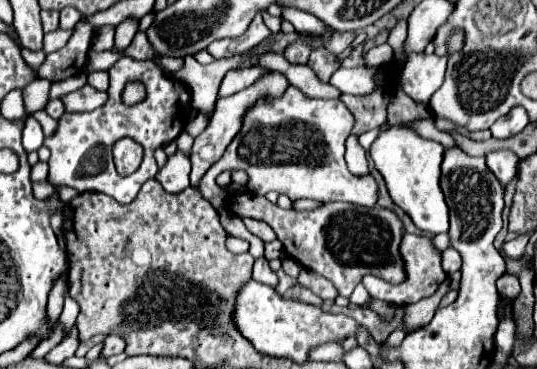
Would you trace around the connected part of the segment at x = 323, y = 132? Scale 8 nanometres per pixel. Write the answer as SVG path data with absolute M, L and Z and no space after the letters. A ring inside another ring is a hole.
M288 86L280 98L258 100L244 116L244 126L226 148L224 156L204 174L200 194L210 200L219 214L222 228L230 236L250 242L254 258L264 256L264 242L250 234L246 226L228 212L228 194L216 186L216 176L224 170L244 170L249 176L247 190L256 196L269 191L286 194L290 200L312 199L319 202L350 202L374 206L378 198L376 180L354 176L346 168L344 144L354 126L354 116L340 100L316 100L304 96L296 86Z

